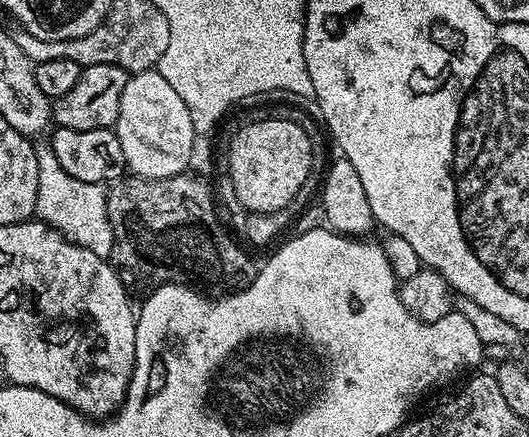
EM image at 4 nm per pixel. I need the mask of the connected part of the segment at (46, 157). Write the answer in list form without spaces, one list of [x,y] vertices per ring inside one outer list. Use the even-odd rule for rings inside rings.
[[[38,144],[36,150],[39,167],[36,216],[50,229],[58,229],[68,241],[74,241],[79,247],[87,247],[87,251],[95,251],[95,255],[108,258],[113,249],[115,234],[109,218],[111,201],[106,186],[83,183],[83,179],[67,175],[67,171],[63,171],[63,166],[59,164],[59,159],[55,159],[52,144]]]

